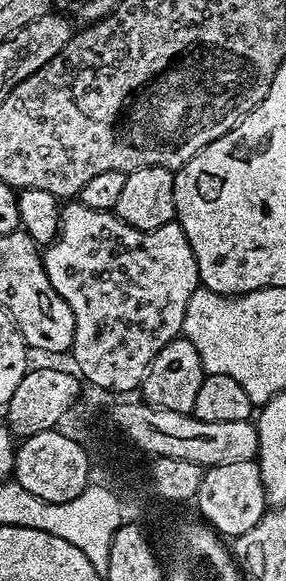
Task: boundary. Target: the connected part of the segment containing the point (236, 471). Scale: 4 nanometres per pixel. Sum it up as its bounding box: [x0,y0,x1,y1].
[196,461,267,540]

